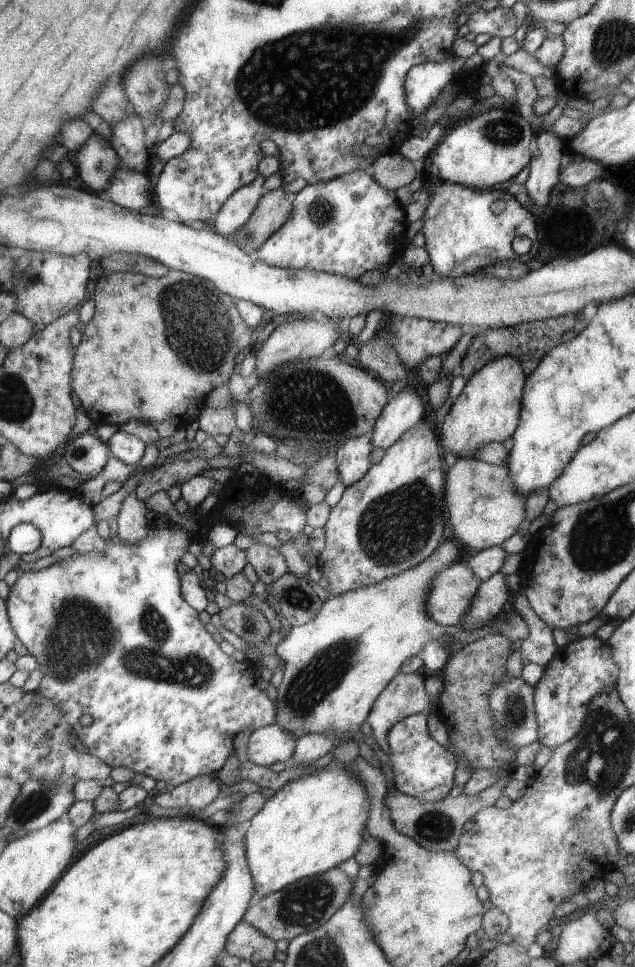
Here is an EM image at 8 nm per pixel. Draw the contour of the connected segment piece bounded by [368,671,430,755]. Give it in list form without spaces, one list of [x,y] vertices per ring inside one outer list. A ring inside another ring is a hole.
[[[424,671],[412,674],[400,672],[373,704],[368,724],[372,727],[372,734],[380,748],[387,755],[392,755],[386,740],[389,728],[407,716],[428,709],[430,698],[424,687],[426,679]]]

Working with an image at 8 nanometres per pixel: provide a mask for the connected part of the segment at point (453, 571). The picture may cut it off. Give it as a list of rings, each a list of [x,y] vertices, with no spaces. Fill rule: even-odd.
[[[465,557],[443,569],[429,591],[427,609],[431,617],[446,627],[459,628],[481,582]]]

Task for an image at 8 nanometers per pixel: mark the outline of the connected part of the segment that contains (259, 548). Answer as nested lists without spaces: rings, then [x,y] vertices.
[[[254,543],[246,548],[246,554],[247,562],[252,564],[259,580],[265,585],[273,584],[289,570],[282,554],[268,545]]]

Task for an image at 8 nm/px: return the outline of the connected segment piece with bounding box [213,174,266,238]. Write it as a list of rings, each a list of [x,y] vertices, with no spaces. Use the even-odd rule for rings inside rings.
[[[260,174],[250,184],[241,186],[224,202],[218,214],[215,214],[213,218],[217,234],[228,238],[248,222],[261,196],[266,192],[264,181],[265,177]]]

